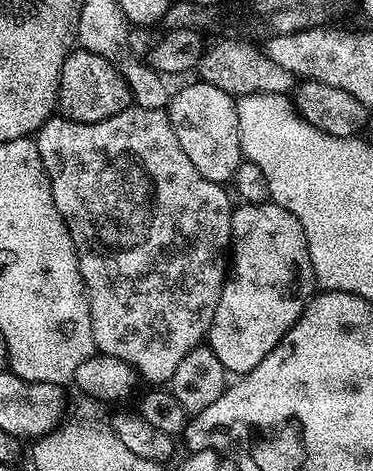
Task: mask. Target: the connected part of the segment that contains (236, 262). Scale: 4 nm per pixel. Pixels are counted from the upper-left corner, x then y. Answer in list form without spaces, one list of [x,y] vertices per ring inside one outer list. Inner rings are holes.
[[[270,200],[263,204],[250,202],[238,205],[231,216],[231,269],[215,308],[215,320],[207,335],[207,345],[214,350],[223,368],[233,376],[251,372],[267,352],[283,340],[283,336],[299,320],[305,305],[315,293],[313,265],[307,248],[307,236],[303,224],[287,208]]]

